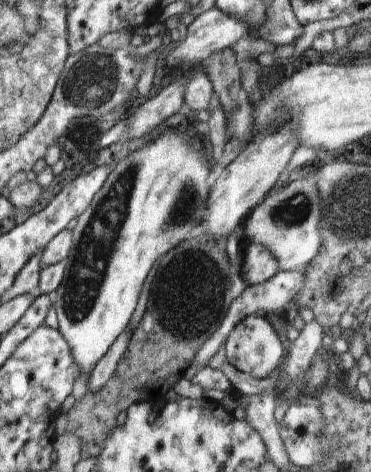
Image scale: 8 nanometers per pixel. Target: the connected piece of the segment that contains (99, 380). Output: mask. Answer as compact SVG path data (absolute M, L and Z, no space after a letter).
M124 328L122 333L114 340L110 349L108 349L101 357L101 360L94 366L87 383L87 387L91 392L97 392L109 380L109 377L113 375L114 370L117 368L117 363L125 354L130 336L131 332L129 328Z

